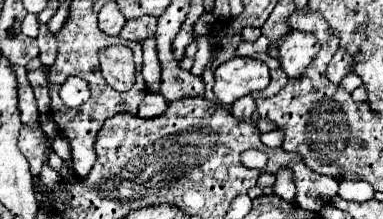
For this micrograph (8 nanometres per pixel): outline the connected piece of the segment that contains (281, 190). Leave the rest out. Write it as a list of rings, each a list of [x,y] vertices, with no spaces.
[[[280,169],[276,173],[276,183],[274,183],[274,193],[282,197],[284,201],[294,201],[296,197],[296,187],[294,187],[294,177],[290,169]]]

